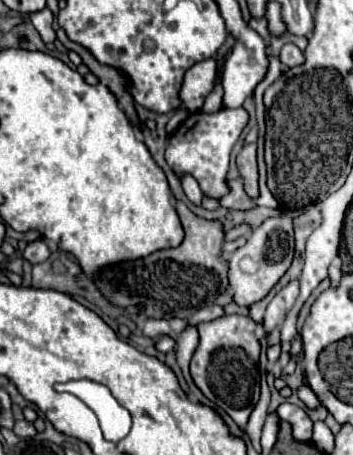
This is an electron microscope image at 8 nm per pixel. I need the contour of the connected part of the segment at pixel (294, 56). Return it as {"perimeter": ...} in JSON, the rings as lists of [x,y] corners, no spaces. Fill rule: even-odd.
{"perimeter":[[[286,43],[280,49],[280,61],[286,67],[296,67],[296,65],[300,65],[300,61],[304,61],[304,55],[302,55],[302,51],[294,43]]]}

